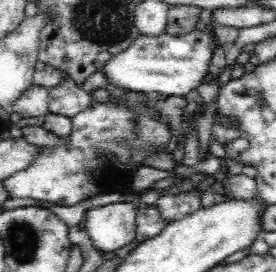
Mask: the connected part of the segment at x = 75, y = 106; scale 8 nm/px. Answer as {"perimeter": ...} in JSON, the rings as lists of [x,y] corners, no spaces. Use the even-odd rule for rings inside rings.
{"perimeter":[[[69,75],[61,86],[48,88],[49,112],[51,114],[61,114],[71,118],[89,108],[90,102],[84,90]]]}

